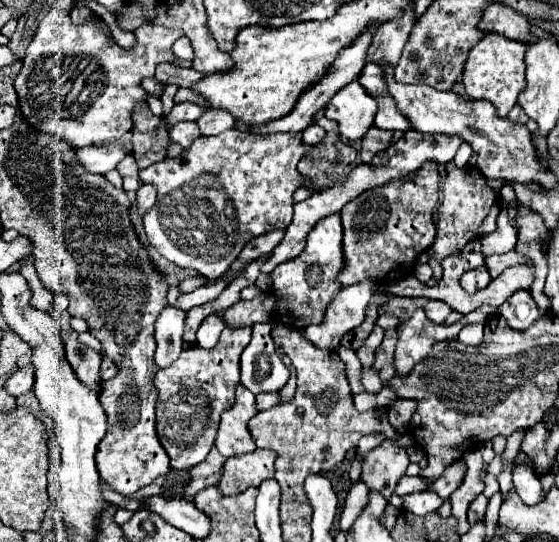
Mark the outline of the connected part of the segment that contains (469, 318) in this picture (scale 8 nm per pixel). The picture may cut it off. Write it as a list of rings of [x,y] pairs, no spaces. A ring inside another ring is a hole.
[[[487,305],[471,311],[469,315],[465,315],[461,321],[445,327],[445,325],[435,325],[433,321],[429,321],[423,313],[423,309],[417,309],[413,313],[413,317],[405,323],[401,323],[401,327],[397,329],[399,333],[399,341],[397,341],[397,349],[395,349],[395,369],[399,377],[405,377],[407,373],[411,373],[411,369],[425,357],[431,353],[433,345],[443,341],[443,339],[455,339],[459,335],[459,331],[463,329],[463,325],[467,323],[475,323],[481,321],[485,323],[491,315],[495,315],[497,309],[487,309]]]

